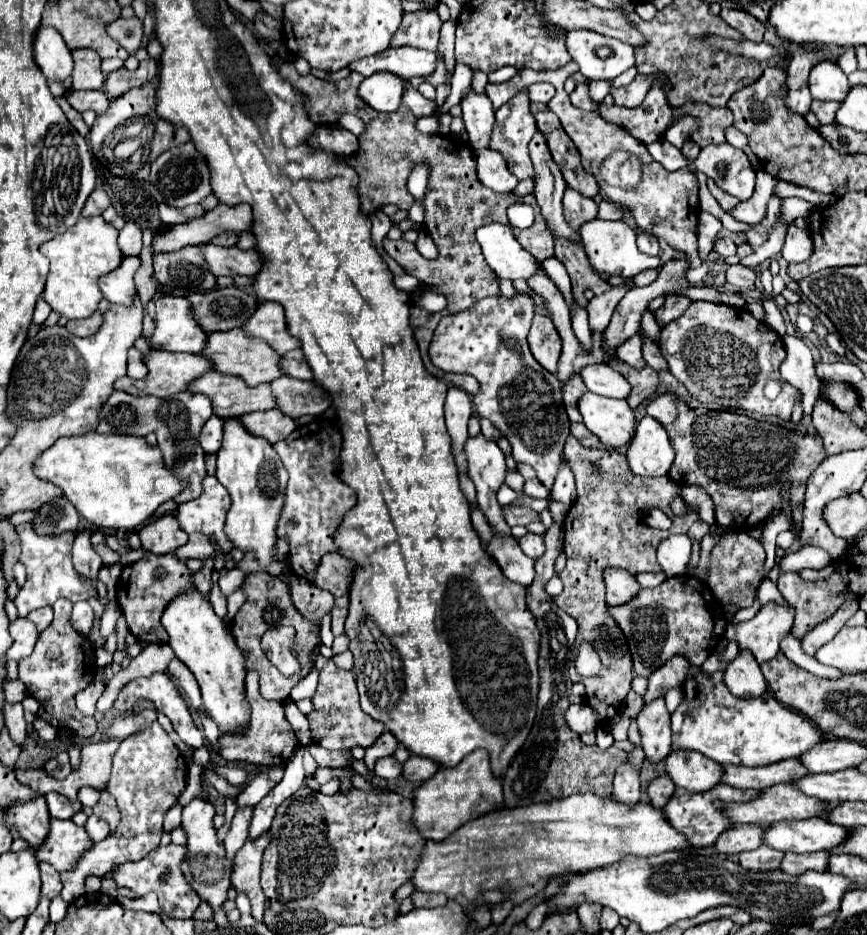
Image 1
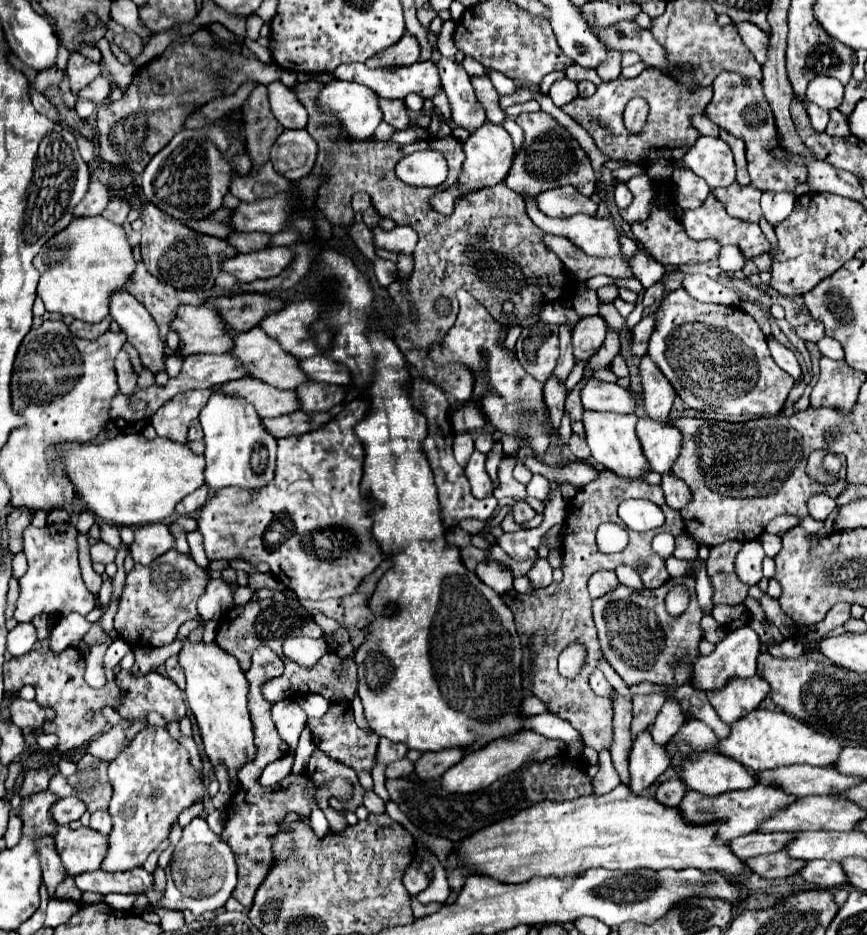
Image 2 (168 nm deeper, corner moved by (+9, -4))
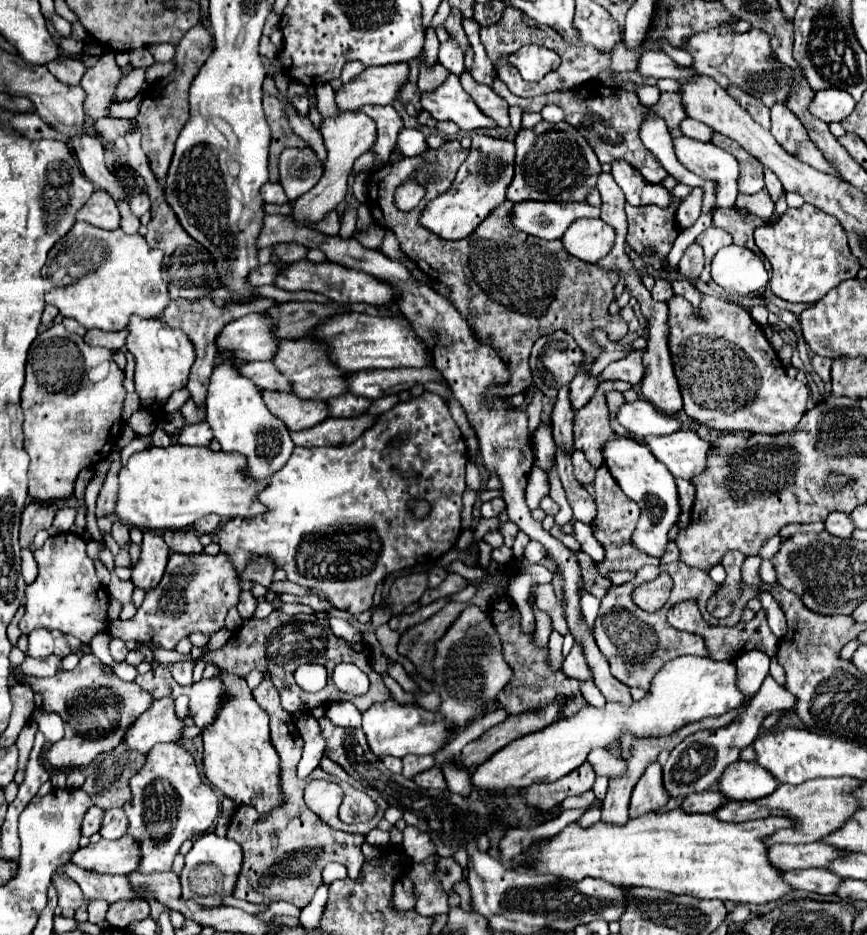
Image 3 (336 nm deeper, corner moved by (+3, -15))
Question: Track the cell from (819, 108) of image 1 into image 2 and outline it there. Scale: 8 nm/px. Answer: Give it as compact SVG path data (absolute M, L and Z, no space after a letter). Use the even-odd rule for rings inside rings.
M838 109L830 111L830 123L826 127L826 133L836 135L836 137L850 137L850 127L848 127L848 117L844 117Z

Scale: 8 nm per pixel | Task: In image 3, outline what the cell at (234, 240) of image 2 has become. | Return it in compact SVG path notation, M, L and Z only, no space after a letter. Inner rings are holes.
M282 242L282 244L274 246L272 256L276 256L284 264L292 264L292 262L306 258L306 248L300 244L294 244L294 242Z

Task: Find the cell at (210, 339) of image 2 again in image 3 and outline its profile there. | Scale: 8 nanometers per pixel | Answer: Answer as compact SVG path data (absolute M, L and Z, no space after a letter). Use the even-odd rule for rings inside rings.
M262 312L228 322L216 338L218 352L234 352L234 358L240 362L270 360L276 352L276 342L278 340L272 336L272 324Z

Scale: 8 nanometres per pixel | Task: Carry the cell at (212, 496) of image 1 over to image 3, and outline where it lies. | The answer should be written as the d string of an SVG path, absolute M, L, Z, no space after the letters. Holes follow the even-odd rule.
M422 392L420 396L416 398L410 398L406 402L398 402L394 408L390 408L388 412L384 412L382 416L376 418L376 422L372 424L372 428L368 428L354 444L342 444L342 446L324 446L324 448L302 448L302 446L296 446L290 460L284 464L282 470L278 470L272 478L270 478L270 484L258 494L258 500L268 508L266 510L266 516L260 514L260 516L252 516L252 518L232 518L228 522L224 522L216 536L218 536L218 544L220 544L220 552L224 556L228 556L228 560L234 564L236 572L244 572L248 562L252 558L258 558L258 556L264 556L268 558L276 568L284 570L286 572L286 578L290 582L296 582L304 588L310 588L318 594L322 594L334 608L338 610L344 610L348 614L362 614L366 612L370 606L372 606L372 598L374 598L374 590L376 590L376 584L390 572L394 570L402 570L402 568L412 568L421 562L436 562L438 558L442 558L450 548L454 548L460 532L462 532L462 492L466 488L466 478L464 478L464 468L466 468L466 442L464 442L464 436L462 432L458 430L456 422L452 420L452 414L448 410L448 404L444 402L442 396L434 394L434 392ZM400 434L402 440L398 446L392 446L390 440ZM406 472L416 472L420 474L420 478L404 478ZM410 498L424 498L430 506L432 506L432 512L424 518L424 520L416 520L414 516L410 516L408 508L406 508L406 502Z

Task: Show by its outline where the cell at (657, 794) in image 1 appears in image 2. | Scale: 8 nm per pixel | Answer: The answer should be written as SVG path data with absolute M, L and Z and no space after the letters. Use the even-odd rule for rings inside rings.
M674 777L666 783L662 783L656 791L656 799L662 803L662 805L668 805L668 807L678 807L682 797L686 795L686 785L680 777Z

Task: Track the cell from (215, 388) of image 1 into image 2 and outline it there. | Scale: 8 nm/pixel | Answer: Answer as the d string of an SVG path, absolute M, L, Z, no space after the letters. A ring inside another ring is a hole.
M244 377L240 381L228 381L228 383L220 385L220 389L250 401L262 419L288 415L288 413L294 413L300 409L300 401L294 391L276 389L268 383L256 381L252 377Z

